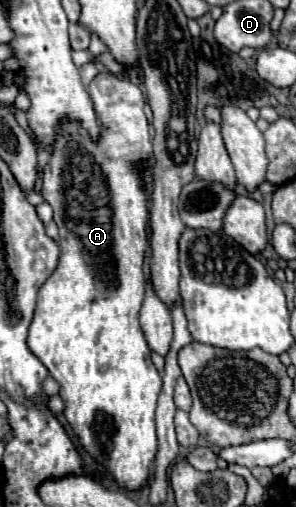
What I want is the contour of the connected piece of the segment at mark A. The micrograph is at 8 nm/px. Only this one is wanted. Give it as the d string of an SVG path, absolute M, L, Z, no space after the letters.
M100 72L88 86L88 94L92 98L98 122L100 122L100 136L98 142L94 142L94 138L86 138L86 130L82 130L82 126L78 126L78 122L66 122L66 126L62 126L62 130L58 130L58 138L54 138L54 154L50 154L48 164L44 166L44 174L42 174L42 198L44 202L48 202L54 210L54 222L58 224L60 230L60 260L58 266L54 270L54 274L42 284L40 292L38 292L38 304L34 310L34 320L30 324L30 334L28 334L28 346L32 350L32 354L36 354L42 364L48 368L50 376L60 384L60 396L66 402L66 410L64 416L70 422L70 426L74 428L74 432L78 434L82 446L88 450L90 456L94 456L94 460L98 464L104 464L110 474L116 478L116 482L128 490L136 490L140 488L146 478L148 478L148 470L150 464L156 456L156 448L158 448L158 438L156 438L156 404L158 404L158 396L162 392L162 378L158 374L158 370L154 368L152 360L150 360L150 348L146 344L144 332L140 328L138 322L138 314L146 296L146 274L142 270L144 266L144 254L148 248L148 234L146 234L146 222L148 222L148 200L150 194L146 190L146 182L142 178L142 172L146 168L154 166L154 156L152 156L152 138L148 134L148 122L144 116L144 96L140 92L140 88L136 84L132 84L130 80L122 78L122 76L114 76L110 72Z

